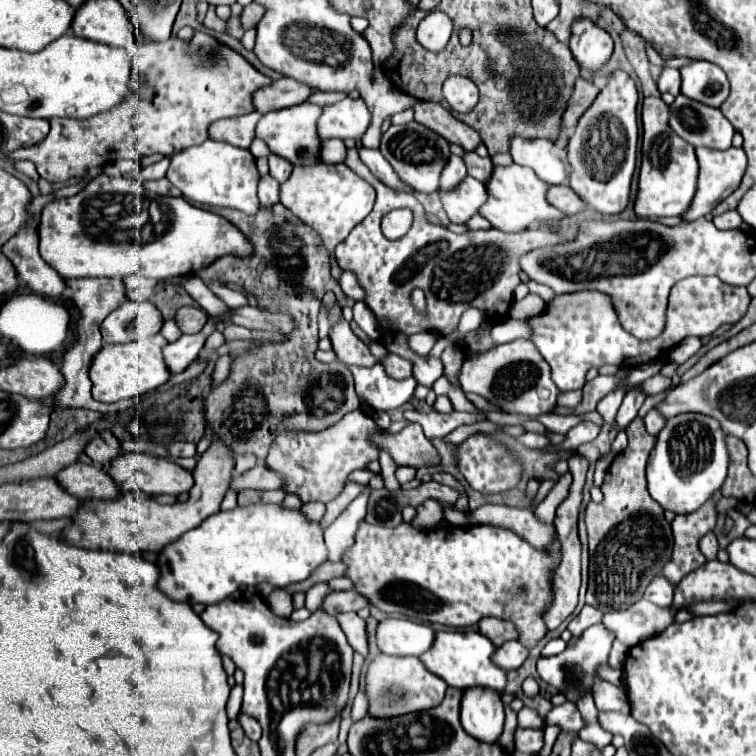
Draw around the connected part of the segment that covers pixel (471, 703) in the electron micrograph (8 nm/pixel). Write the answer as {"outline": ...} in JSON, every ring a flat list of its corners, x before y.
{"outline":[[473,686,473,690,463,690,461,698,461,724,467,734,475,736,481,742,496,742,504,728,505,708,501,702,501,694,493,694,493,690,485,690,483,686]]}

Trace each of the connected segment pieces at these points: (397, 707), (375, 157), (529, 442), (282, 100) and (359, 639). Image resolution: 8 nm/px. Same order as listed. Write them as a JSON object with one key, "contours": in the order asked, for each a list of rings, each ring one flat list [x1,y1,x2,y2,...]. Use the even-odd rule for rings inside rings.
{"contours":[[[379,654,371,660,365,674,365,692,369,700,367,714,371,718,395,718,401,714,429,710,439,706,445,696,447,684,431,674,415,656,385,656]],[[357,146,357,152,359,152,359,158,361,158,361,162,363,164,367,164,367,168,383,182,383,184,387,184,387,186,397,186,399,190,405,190,405,192,411,192,413,194,413,190,409,188,409,186,405,186,405,184,401,184,401,180,395,176,395,172,391,170,391,166,389,166,389,162,381,156,381,152,379,150,367,150,365,146]],[[527,432,527,434,519,436,517,440,523,442,527,448,545,448,545,446,549,446,547,434,533,434,533,432]],[[279,78,273,80,269,86,257,90,257,94,253,94,253,106,257,112,267,114,293,104,301,104,311,94,313,88,309,88,307,84,301,84,293,78]],[[355,612,353,614,337,614,337,620,353,646,353,650,367,656,367,634,365,634,365,620,361,620]]]}

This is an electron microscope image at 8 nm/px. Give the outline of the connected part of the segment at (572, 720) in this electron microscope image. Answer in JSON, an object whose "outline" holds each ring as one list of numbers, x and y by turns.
{"outline":[[565,702,561,706,555,706,549,716,545,718,547,724,559,724,559,726,585,726,585,720,581,718,577,706,573,702]]}

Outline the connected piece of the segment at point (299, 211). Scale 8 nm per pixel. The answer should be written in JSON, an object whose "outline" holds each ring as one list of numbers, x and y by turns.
{"outline":[[321,164,321,166,295,166,291,176,281,184,281,204,289,208,299,220,315,228,329,252,343,242,349,232,367,218,373,210,375,190,369,182,359,178,345,164]]}

